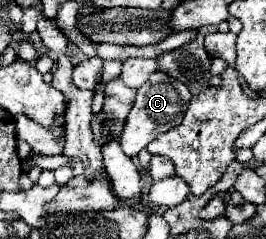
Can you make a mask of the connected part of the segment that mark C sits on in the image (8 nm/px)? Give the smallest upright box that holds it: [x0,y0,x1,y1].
[121,72,191,156]

